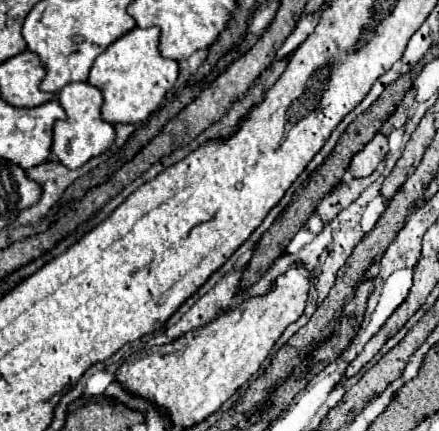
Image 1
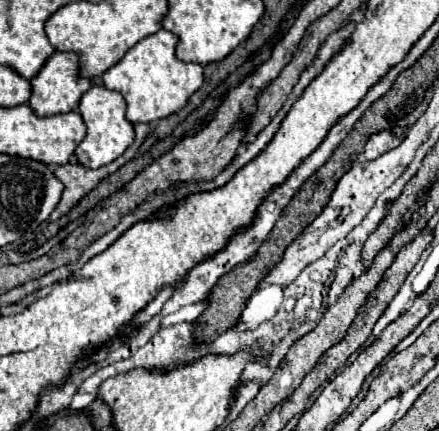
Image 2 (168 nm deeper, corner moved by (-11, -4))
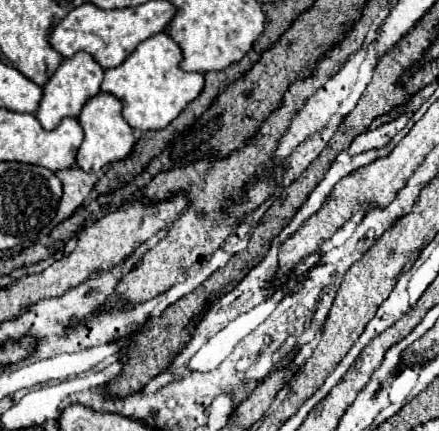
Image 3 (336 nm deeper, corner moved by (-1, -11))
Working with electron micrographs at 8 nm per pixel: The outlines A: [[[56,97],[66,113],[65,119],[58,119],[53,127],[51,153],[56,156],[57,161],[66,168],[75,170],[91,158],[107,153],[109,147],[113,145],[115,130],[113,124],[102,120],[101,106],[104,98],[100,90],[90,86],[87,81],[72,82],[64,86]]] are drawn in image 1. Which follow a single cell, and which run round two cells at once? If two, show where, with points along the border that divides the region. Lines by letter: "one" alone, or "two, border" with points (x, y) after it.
A: one

